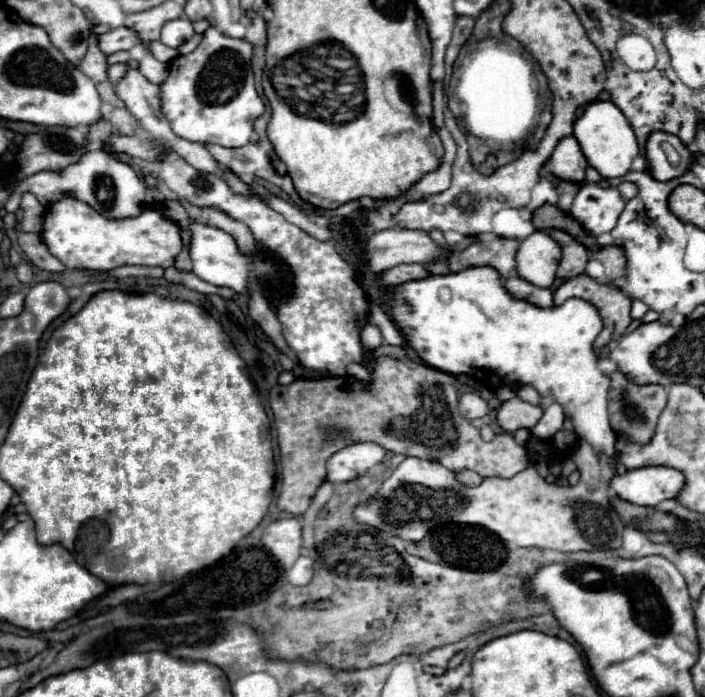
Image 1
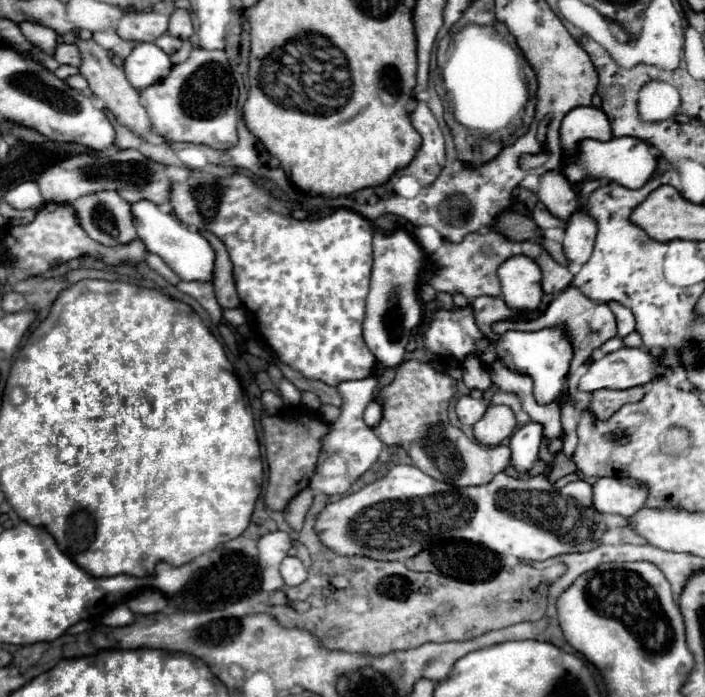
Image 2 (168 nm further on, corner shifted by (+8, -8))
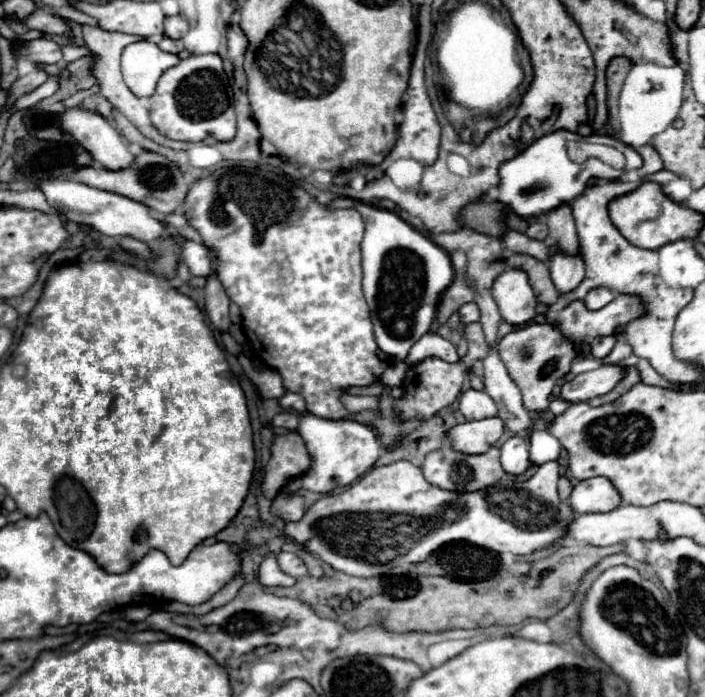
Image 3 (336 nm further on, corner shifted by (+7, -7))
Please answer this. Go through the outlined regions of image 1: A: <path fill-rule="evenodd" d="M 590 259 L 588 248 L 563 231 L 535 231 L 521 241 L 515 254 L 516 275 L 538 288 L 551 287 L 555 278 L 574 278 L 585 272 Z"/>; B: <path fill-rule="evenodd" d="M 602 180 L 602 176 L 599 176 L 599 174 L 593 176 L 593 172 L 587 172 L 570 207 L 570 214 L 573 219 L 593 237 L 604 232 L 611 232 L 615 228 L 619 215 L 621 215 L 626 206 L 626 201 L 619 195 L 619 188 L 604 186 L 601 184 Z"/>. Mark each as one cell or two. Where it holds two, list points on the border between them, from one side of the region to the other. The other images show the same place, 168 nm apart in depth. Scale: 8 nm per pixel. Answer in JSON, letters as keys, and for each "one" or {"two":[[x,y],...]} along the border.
{"A":{"two":[[546,231],[560,248],[560,259],[555,270],[556,277]]},"B":"one"}

